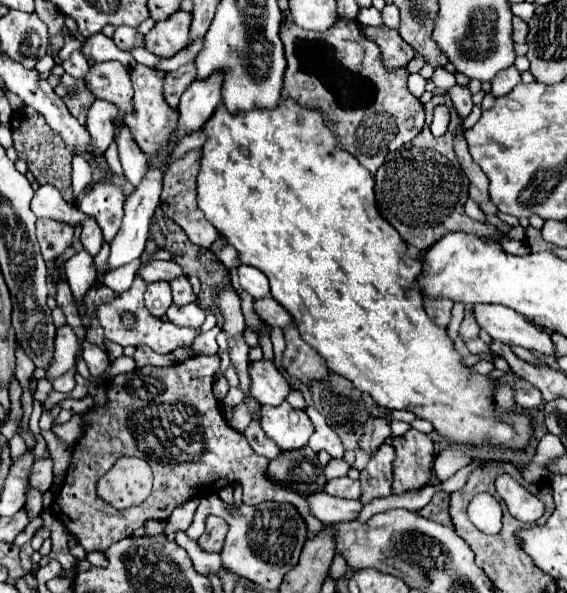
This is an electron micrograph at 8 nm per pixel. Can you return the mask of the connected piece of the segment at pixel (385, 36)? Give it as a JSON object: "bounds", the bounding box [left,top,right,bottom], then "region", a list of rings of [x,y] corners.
{"bounds":[363,26,415,68],"region":[[[363,26],[363,30],[365,30],[367,38],[373,38],[373,42],[377,42],[381,46],[385,66],[389,66],[389,68],[407,66],[409,60],[415,56],[411,46],[399,36],[397,30],[387,28],[387,26],[381,26],[381,28]]]}

